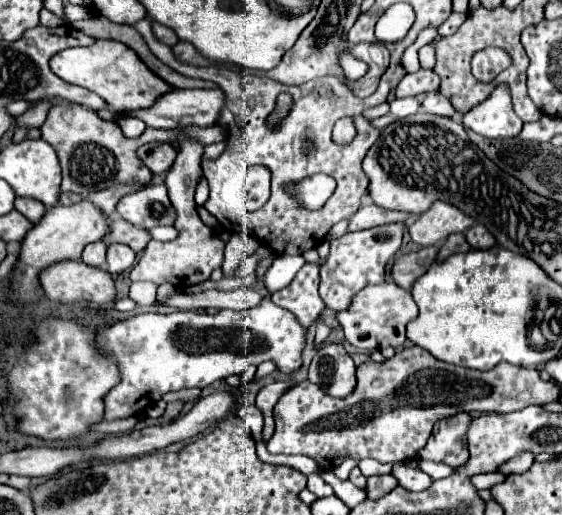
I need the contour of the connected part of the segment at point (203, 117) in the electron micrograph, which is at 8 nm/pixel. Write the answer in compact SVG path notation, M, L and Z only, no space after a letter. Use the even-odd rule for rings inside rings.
M216 88L216 90L174 90L174 92L168 92L162 98L158 98L158 102L154 102L154 106L150 106L150 110L134 110L134 114L130 114L130 112L116 114L114 120L120 120L122 116L136 116L152 128L166 128L166 130L190 126L190 124L212 126L212 124L216 124L222 108L224 108L224 92L220 88Z

